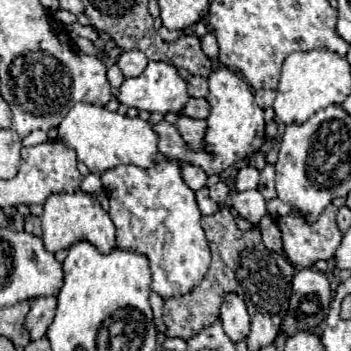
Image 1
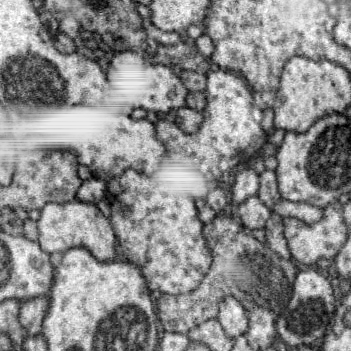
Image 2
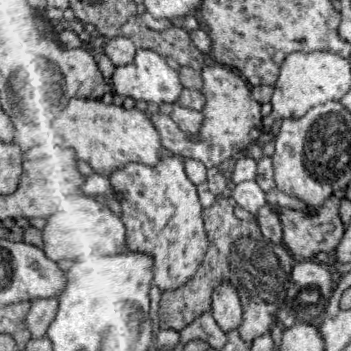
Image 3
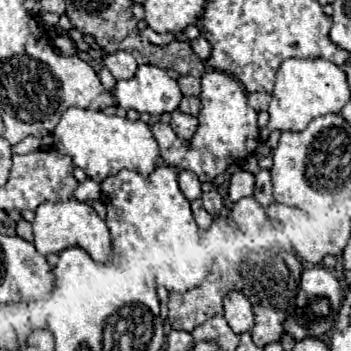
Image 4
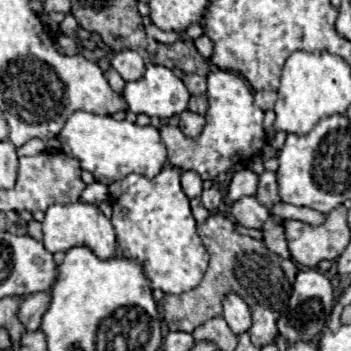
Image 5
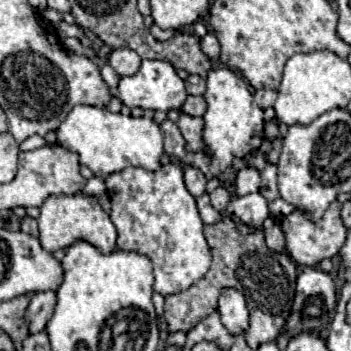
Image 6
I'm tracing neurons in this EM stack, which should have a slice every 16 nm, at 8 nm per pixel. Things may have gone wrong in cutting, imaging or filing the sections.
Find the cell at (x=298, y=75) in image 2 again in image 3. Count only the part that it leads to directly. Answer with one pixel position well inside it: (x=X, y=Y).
(x=308, y=80)

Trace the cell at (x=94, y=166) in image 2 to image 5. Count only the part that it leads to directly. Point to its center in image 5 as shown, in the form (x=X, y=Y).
(x=111, y=150)

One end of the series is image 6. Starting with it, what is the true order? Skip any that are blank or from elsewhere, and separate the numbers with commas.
6, 1, 3, 4, 5, 2

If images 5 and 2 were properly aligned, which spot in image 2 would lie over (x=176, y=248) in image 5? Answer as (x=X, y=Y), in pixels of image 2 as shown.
(x=180, y=250)

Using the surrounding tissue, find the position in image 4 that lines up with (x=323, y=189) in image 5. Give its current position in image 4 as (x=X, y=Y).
(x=314, y=187)

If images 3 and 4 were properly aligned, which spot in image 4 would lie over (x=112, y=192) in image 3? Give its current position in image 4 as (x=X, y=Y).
(x=100, y=195)

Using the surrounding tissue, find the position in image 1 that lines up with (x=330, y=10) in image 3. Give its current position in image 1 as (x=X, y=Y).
(x=326, y=9)

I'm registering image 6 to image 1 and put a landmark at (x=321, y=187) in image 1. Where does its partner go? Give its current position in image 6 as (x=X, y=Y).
(x=326, y=184)

